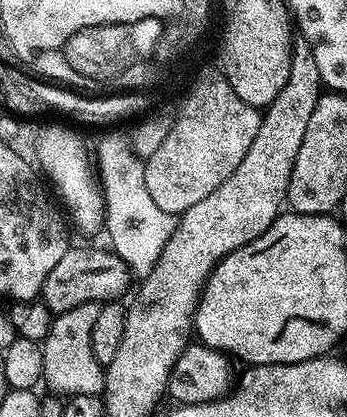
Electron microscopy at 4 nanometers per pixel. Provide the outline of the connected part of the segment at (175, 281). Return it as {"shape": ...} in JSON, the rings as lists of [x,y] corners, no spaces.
{"shape":[[[306,42],[296,43],[291,49],[289,78],[285,86],[281,86],[281,94],[277,94],[277,98],[273,98],[273,102],[267,105],[262,113],[263,121],[257,130],[257,138],[253,138],[249,154],[241,158],[241,166],[237,166],[237,170],[233,170],[233,174],[229,174],[229,178],[225,178],[225,182],[221,182],[221,186],[217,186],[213,194],[201,198],[197,206],[189,206],[189,210],[185,210],[178,217],[173,234],[156,255],[153,270],[148,276],[142,277],[140,284],[143,285],[140,286],[135,301],[127,308],[125,334],[121,337],[121,346],[117,346],[117,352],[129,352],[127,348],[131,348],[131,352],[135,352],[133,368],[147,366],[147,372],[153,372],[149,368],[155,368],[157,372],[155,382],[147,378],[133,384],[161,384],[161,390],[166,393],[177,358],[181,358],[188,344],[192,343],[195,309],[199,307],[199,297],[203,294],[203,287],[206,286],[211,271],[229,254],[233,254],[233,250],[265,234],[265,230],[269,230],[271,223],[281,215],[281,209],[287,199],[289,178],[293,174],[293,162],[297,162],[297,150],[301,150],[301,141],[305,139],[309,117],[313,115],[323,87],[323,79],[317,70],[311,47]]]}

